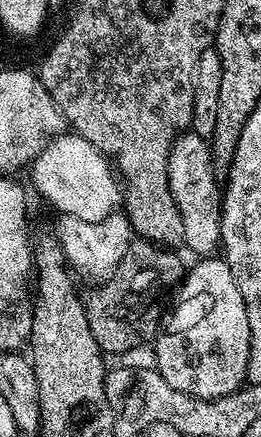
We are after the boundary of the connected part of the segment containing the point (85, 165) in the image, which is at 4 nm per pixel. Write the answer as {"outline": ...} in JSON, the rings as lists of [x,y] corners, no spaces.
{"outline":[[[62,133],[50,139],[44,152],[33,159],[32,171],[38,193],[57,213],[70,214],[82,221],[99,222],[122,206],[123,191],[110,160],[94,143],[76,133]]]}

